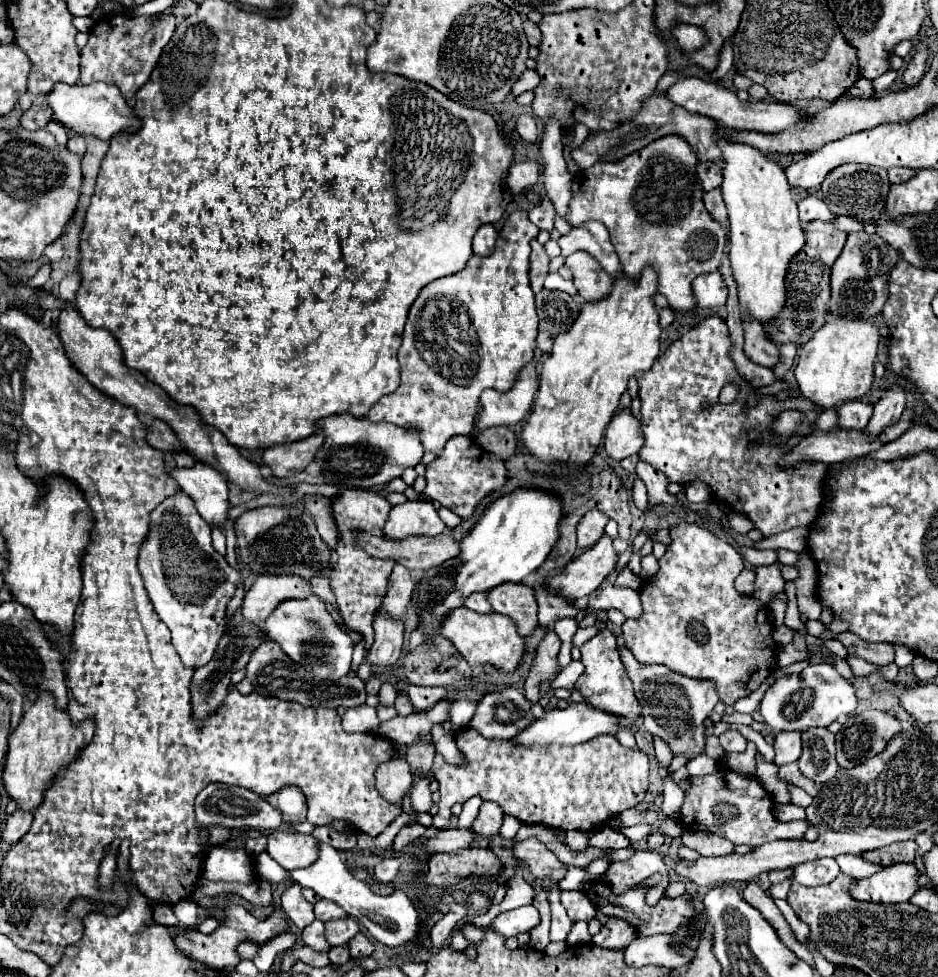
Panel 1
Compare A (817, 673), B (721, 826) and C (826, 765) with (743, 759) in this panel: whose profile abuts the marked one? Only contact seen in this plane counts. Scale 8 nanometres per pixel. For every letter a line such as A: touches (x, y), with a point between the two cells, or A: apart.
A: apart
B: touches (738, 772)
C: apart

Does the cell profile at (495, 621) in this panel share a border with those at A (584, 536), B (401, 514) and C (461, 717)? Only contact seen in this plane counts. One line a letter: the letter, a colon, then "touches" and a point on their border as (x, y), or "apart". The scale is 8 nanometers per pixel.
A: apart
B: apart
C: apart

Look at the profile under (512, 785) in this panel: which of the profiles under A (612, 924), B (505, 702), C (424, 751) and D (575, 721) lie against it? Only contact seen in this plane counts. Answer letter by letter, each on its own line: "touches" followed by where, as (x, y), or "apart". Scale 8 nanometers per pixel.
A: apart
B: touches (487, 737)
C: touches (433, 761)
D: touches (570, 744)

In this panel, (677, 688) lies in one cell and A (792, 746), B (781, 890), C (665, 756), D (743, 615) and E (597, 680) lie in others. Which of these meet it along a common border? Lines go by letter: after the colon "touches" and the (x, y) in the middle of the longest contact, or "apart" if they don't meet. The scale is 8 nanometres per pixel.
A: apart
B: apart
C: touches (666, 743)
D: touches (672, 669)
E: touches (629, 680)

